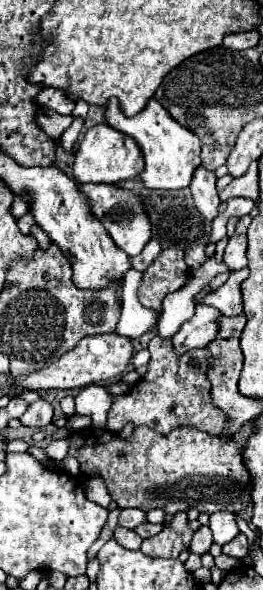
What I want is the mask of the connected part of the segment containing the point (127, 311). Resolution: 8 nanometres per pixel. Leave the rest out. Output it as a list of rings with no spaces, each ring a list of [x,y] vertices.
[[[129,269],[123,279],[123,311],[121,311],[115,333],[129,339],[141,337],[143,333],[151,331],[155,325],[155,315],[153,315],[155,311],[143,307],[137,299],[137,289],[139,289],[142,275],[142,272]]]

